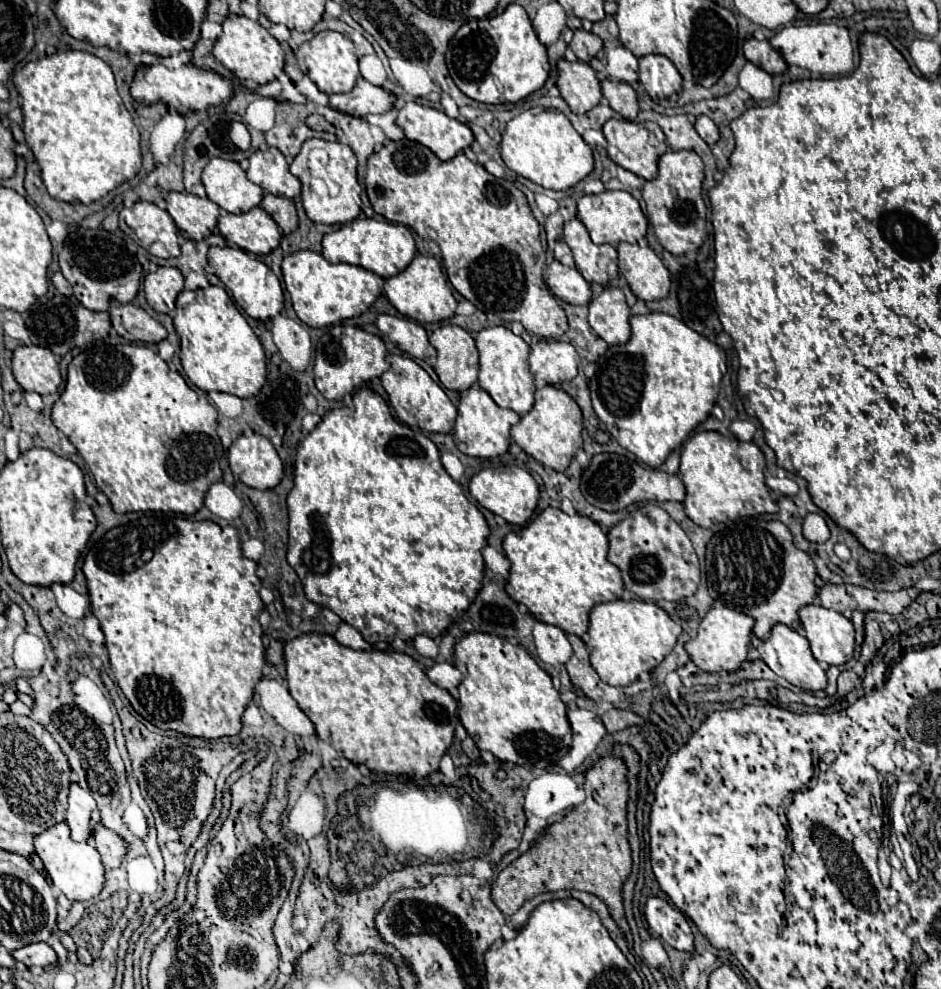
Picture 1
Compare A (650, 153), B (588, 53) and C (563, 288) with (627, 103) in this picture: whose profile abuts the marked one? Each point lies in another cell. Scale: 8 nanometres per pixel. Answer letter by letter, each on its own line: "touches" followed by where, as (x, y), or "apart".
A: touches (627, 119)
B: apart
C: apart

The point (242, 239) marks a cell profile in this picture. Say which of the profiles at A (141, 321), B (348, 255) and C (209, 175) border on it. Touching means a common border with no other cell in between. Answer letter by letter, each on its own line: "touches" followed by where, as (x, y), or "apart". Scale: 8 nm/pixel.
A: apart
B: apart
C: touches (239, 213)

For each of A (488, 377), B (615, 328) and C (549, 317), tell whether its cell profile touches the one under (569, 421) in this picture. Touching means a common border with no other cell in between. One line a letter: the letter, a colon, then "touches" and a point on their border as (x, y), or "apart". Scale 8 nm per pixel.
A: touches (533, 403)
B: apart
C: apart

